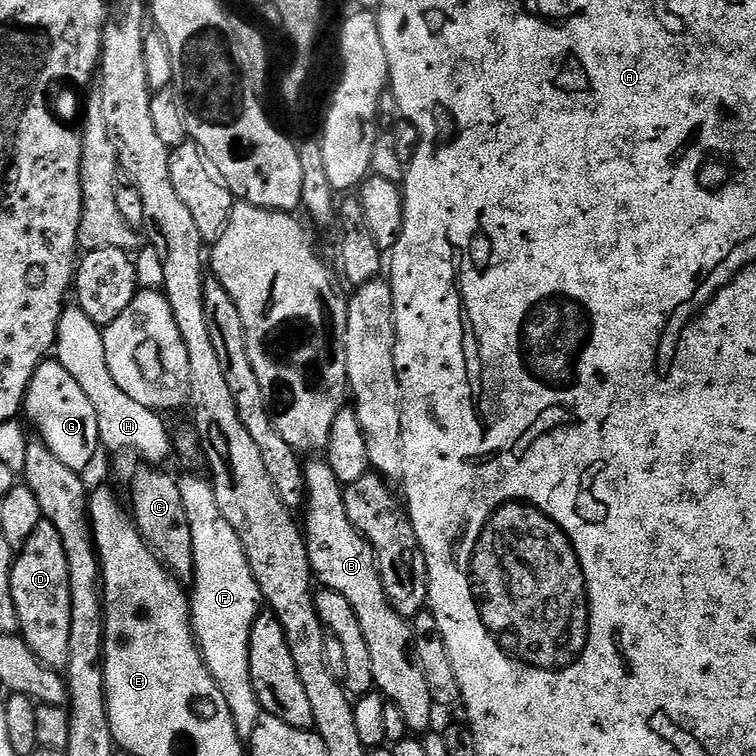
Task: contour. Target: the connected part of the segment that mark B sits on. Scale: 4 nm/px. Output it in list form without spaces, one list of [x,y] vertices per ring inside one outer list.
[[[312,458],[304,464],[304,491],[306,493],[306,507],[302,515],[302,531],[304,542],[308,546],[308,557],[312,567],[312,575],[317,581],[321,580],[324,588],[334,590],[354,606],[354,614],[358,614],[358,626],[362,626],[362,634],[366,637],[366,646],[370,646],[370,663],[374,670],[374,688],[384,697],[387,703],[398,706],[399,713],[406,722],[409,733],[424,734],[433,727],[432,712],[434,705],[430,698],[430,690],[426,690],[426,678],[416,662],[412,647],[412,625],[405,617],[400,616],[390,606],[384,593],[380,571],[376,565],[374,550],[366,542],[359,530],[346,518],[344,505],[344,488],[334,478],[334,470],[323,459]]]

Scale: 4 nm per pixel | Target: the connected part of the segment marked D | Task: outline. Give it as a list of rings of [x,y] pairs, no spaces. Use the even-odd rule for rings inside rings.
[[[41,519],[34,534],[19,545],[12,562],[12,593],[18,610],[19,635],[47,668],[64,670],[70,658],[70,569],[62,537],[49,520]]]

